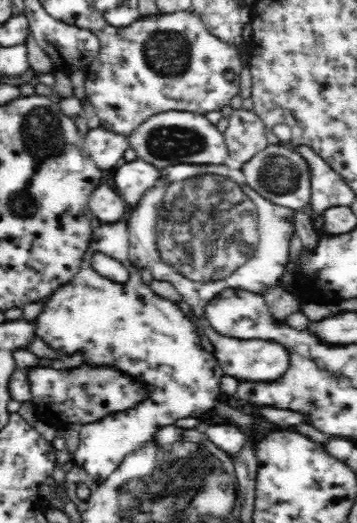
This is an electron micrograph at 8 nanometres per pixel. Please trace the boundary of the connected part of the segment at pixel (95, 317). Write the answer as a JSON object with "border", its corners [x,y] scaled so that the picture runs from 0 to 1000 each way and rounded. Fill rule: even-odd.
{"border":[[[283,424],[261,436],[258,453],[232,488],[224,511],[182,543],[140,558],[120,570],[120,589],[109,604],[87,612],[95,642],[109,642],[137,665],[148,665],[171,681],[204,681],[216,673],[232,679],[232,694],[252,702],[305,702],[339,717],[364,721],[375,732],[401,738],[412,761],[345,784],[289,795],[283,803],[227,811],[216,816],[224,849],[204,868],[207,885],[232,893],[255,916],[294,918],[350,878],[378,860],[401,857],[406,845],[429,845],[440,826],[457,815],[479,815],[507,799],[574,799],[608,776],[619,761],[619,723],[625,707],[602,688],[597,675],[580,673],[560,656],[546,623],[524,612],[513,593],[496,579],[479,577],[462,566],[440,566],[429,551],[401,539],[392,514],[361,495],[361,446],[356,424]],[[289,482],[345,503],[361,518],[361,532],[347,541],[317,541],[314,535],[275,524],[255,509],[255,488]]]}

